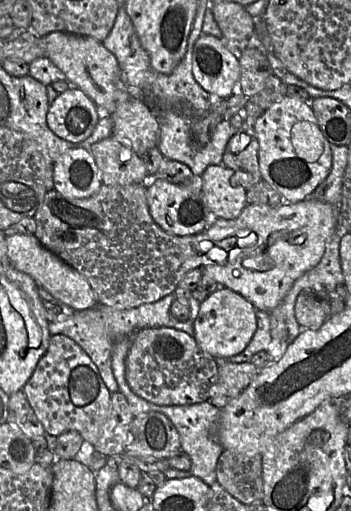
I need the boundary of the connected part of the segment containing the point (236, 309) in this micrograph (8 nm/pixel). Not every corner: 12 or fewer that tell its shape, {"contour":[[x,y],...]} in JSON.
{"contour":[[219,287],[201,303],[194,339],[212,358],[241,353],[256,308]]}

